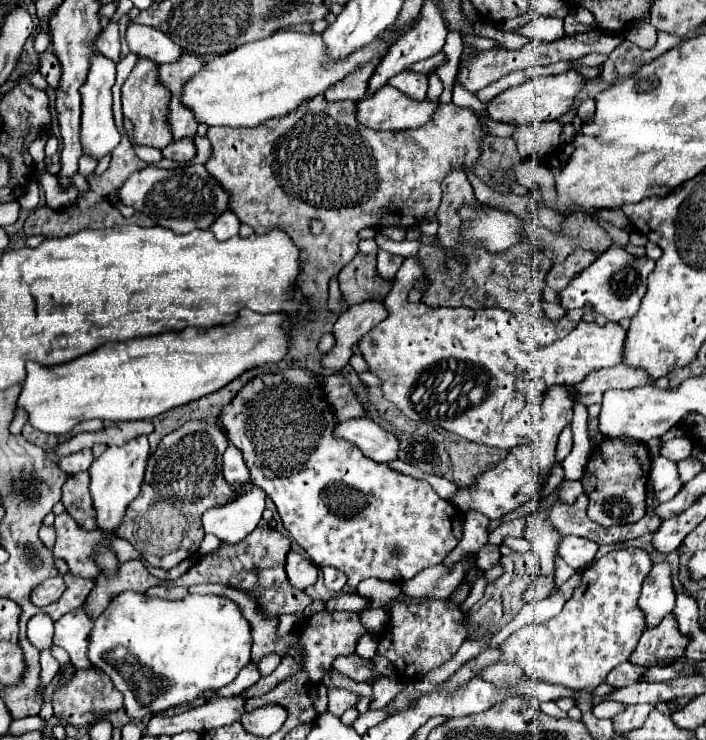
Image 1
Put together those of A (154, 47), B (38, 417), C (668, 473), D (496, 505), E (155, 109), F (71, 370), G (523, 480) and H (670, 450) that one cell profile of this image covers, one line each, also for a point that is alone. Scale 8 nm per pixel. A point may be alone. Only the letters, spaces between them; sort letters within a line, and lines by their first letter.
A
B F
C
D G
E
H

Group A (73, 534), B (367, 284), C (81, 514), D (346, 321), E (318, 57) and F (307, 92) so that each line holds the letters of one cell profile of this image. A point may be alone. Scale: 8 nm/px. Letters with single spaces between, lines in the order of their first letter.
A
B
C
D
E F

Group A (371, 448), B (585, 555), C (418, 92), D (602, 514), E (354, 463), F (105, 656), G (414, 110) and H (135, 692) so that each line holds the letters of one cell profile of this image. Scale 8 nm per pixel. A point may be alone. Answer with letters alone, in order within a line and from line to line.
A
B
C
D
E
F H
G

